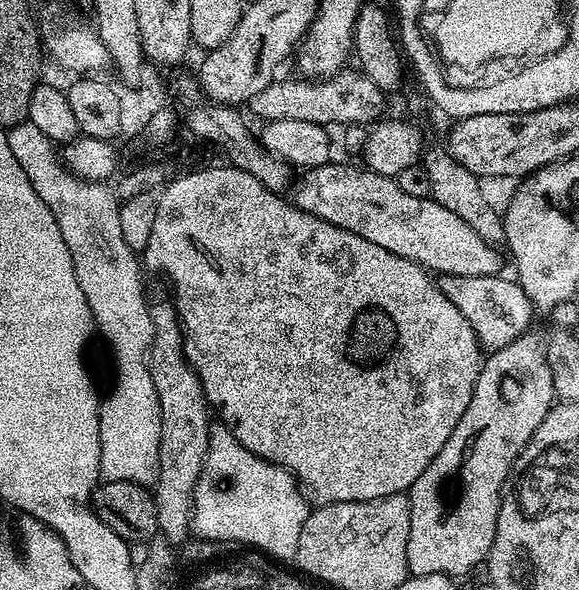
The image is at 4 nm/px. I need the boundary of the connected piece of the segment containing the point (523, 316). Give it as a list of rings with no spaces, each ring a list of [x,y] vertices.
[[[498,274],[460,276],[459,278],[446,276],[440,282],[444,296],[448,300],[452,300],[452,304],[456,304],[456,308],[460,308],[460,316],[464,316],[464,320],[468,320],[468,324],[472,326],[478,337],[478,345],[486,352],[493,352],[512,344],[512,340],[516,340],[524,332],[526,319],[531,319],[531,305],[524,288],[513,277],[502,277]]]

